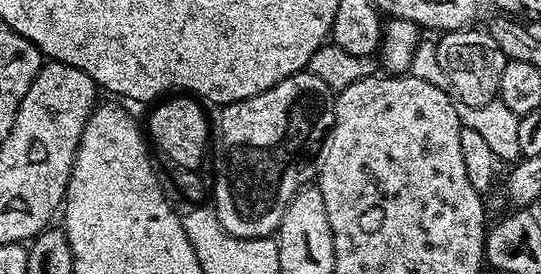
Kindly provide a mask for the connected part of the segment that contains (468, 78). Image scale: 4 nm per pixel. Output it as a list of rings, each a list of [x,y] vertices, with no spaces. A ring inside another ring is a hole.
[[[481,29],[452,30],[443,33],[437,39],[438,58],[445,76],[450,81],[449,89],[453,97],[462,106],[486,108],[491,105],[490,101],[498,98],[500,88],[500,76],[504,72],[507,58],[500,48],[496,48],[496,40],[488,32],[481,34]]]

